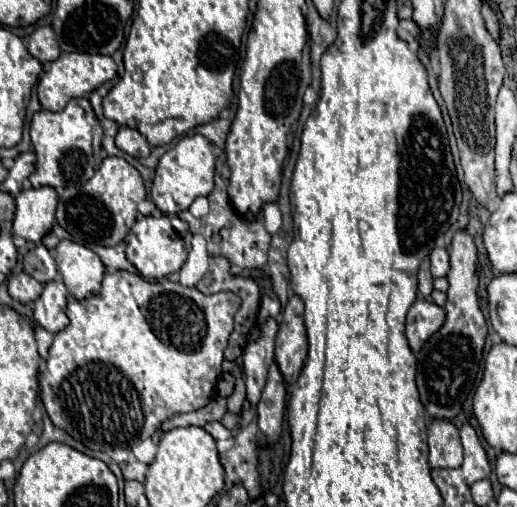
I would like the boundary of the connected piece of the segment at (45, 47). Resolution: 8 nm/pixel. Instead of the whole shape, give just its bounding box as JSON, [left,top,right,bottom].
[29,26,59,62]

